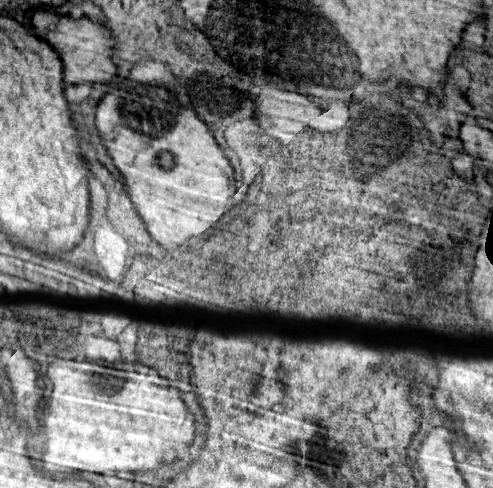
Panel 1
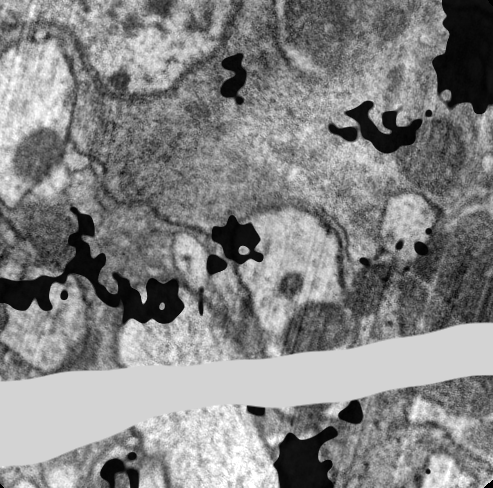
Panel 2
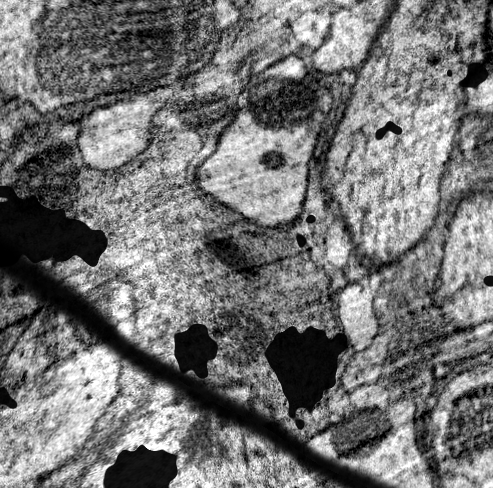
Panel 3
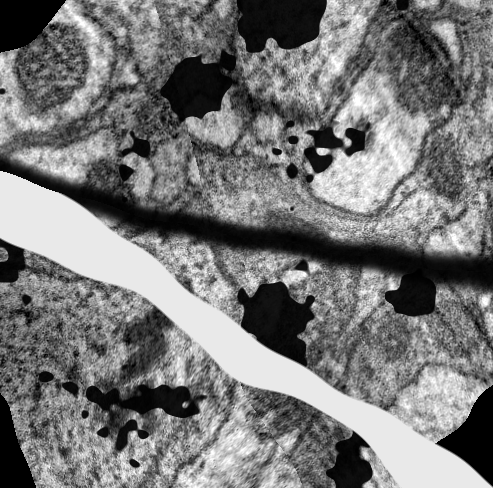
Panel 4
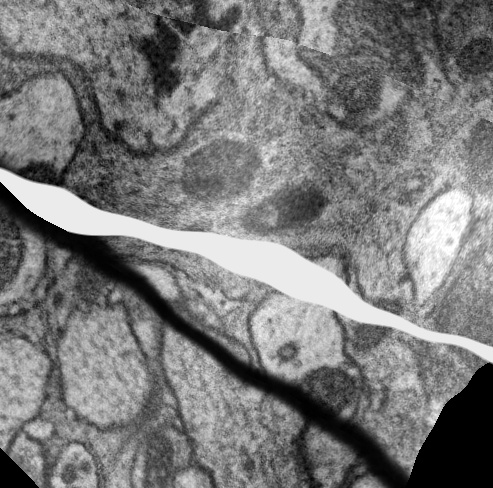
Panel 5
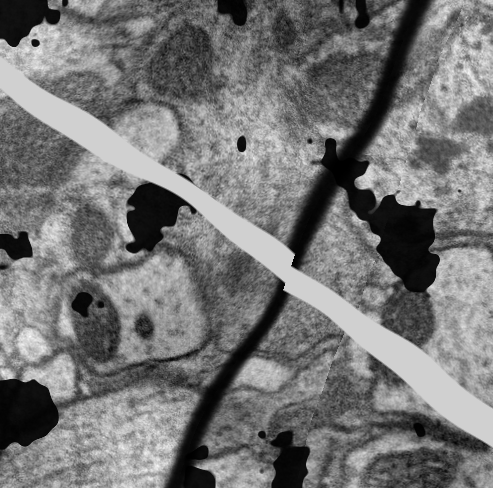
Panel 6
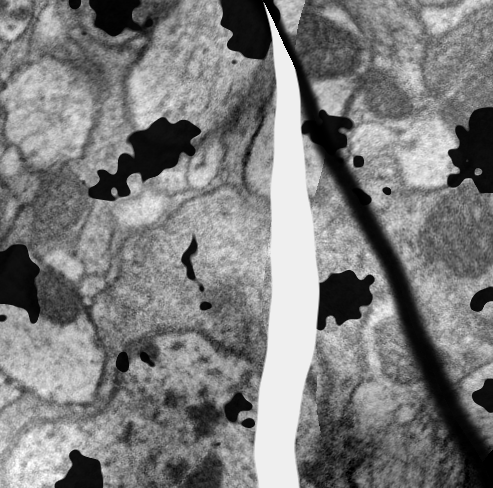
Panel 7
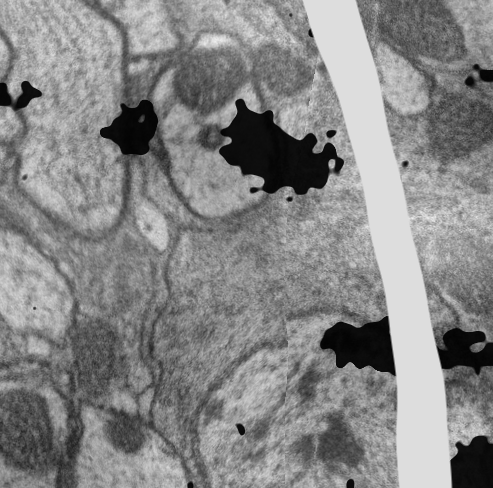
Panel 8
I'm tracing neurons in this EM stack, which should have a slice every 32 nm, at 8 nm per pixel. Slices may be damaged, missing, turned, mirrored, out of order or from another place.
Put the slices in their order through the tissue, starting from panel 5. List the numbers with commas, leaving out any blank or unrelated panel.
5, 4, 3, 6, 7, 2, 8, 1

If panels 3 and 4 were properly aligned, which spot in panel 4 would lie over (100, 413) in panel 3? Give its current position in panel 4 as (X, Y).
(175, 484)

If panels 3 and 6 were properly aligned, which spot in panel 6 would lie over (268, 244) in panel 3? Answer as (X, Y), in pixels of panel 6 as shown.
(223, 315)

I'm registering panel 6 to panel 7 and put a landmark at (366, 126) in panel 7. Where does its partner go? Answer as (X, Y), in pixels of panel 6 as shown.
(124, 236)

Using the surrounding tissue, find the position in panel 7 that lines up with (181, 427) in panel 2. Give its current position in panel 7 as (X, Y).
(199, 36)

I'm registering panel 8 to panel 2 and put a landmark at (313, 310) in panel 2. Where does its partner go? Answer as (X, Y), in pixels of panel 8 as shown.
(220, 95)

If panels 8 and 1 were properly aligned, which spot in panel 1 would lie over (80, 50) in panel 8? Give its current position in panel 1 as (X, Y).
(18, 73)

